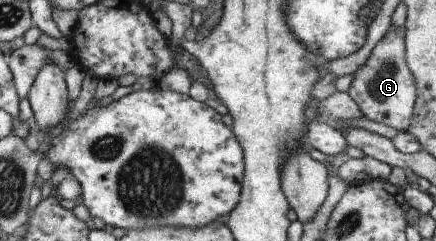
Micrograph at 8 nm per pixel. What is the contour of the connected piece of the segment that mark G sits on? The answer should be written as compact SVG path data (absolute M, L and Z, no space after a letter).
M389 26L364 64L353 72L347 93L354 99L364 118L399 131L406 131L413 117L417 96L413 76L404 58L402 36L404 28Z

